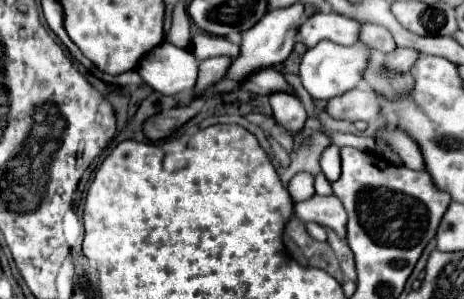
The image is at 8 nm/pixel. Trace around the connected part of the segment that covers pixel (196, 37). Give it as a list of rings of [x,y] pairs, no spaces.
[[[195,31],[191,35],[191,53],[203,61],[207,57],[215,57],[215,55],[221,55],[221,53],[229,53],[229,57],[237,57],[239,53],[239,47],[229,43],[227,39],[221,39],[221,37],[213,37],[209,33],[201,33],[201,31]]]

